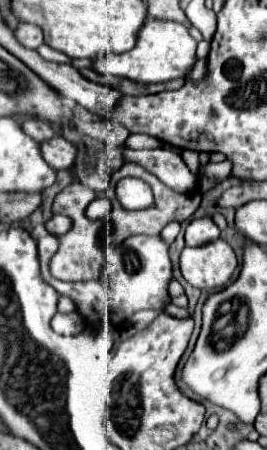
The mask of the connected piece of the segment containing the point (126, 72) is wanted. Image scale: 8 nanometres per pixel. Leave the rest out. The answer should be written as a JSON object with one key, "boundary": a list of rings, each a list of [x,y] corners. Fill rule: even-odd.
{"boundary":[[[147,19],[139,33],[137,45],[129,53],[99,57],[95,61],[95,69],[105,75],[127,77],[137,83],[151,85],[151,83],[165,83],[165,81],[185,77],[193,69],[195,61],[197,61],[197,41],[191,37],[187,27],[177,25],[175,21]]]}

